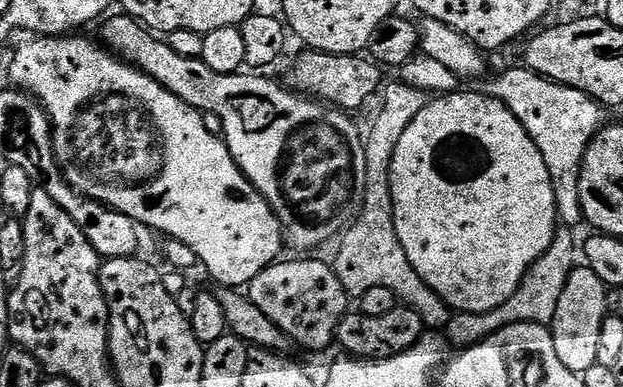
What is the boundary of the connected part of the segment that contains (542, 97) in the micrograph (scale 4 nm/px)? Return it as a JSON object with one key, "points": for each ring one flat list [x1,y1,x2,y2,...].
{"points":[[507,69,485,86,489,97,497,97,517,115,519,122,529,131,529,139,537,143,545,167,549,167,555,198,559,204,559,219,564,226,583,225,585,218,577,211,577,190,579,188,579,166,591,141,604,128,604,106,589,95,568,85,558,85,547,77,538,77,531,69]]}

